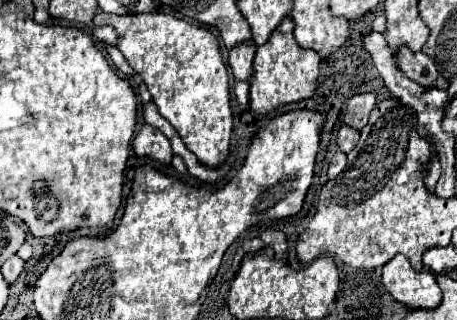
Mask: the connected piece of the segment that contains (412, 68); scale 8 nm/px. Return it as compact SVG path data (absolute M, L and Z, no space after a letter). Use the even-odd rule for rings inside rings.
M399 46L395 58L397 58L399 70L421 86L431 86L439 76L433 60L425 54L417 54L409 50L409 46Z

